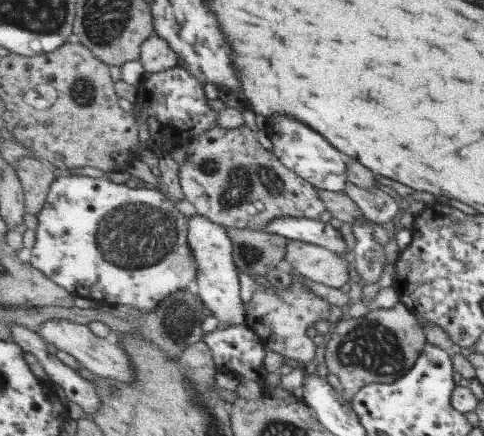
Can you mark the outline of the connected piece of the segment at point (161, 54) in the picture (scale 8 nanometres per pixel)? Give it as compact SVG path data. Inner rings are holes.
M156 34L143 44L140 60L148 74L164 72L180 65L179 53L167 39Z

